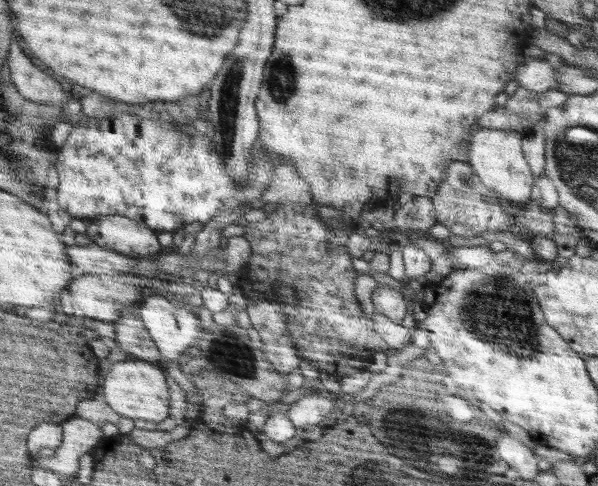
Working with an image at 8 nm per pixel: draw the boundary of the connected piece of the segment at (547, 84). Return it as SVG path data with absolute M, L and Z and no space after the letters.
M531 56L526 62L515 68L513 80L516 80L522 88L544 92L557 89L555 86L559 85L559 82L555 80L554 71L555 69L542 57Z

